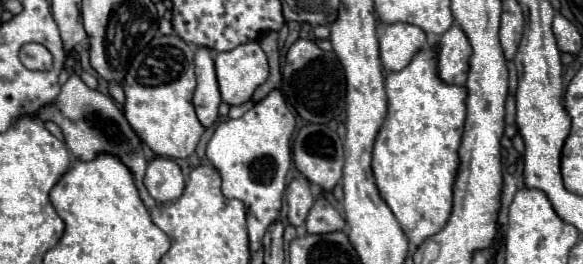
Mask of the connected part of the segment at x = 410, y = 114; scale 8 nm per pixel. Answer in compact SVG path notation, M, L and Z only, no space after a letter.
M435 45L423 47L411 63L385 79L389 111L373 147L373 175L413 247L439 233L453 209L453 183L459 169L459 145L465 125L467 87L445 83L437 71Z

